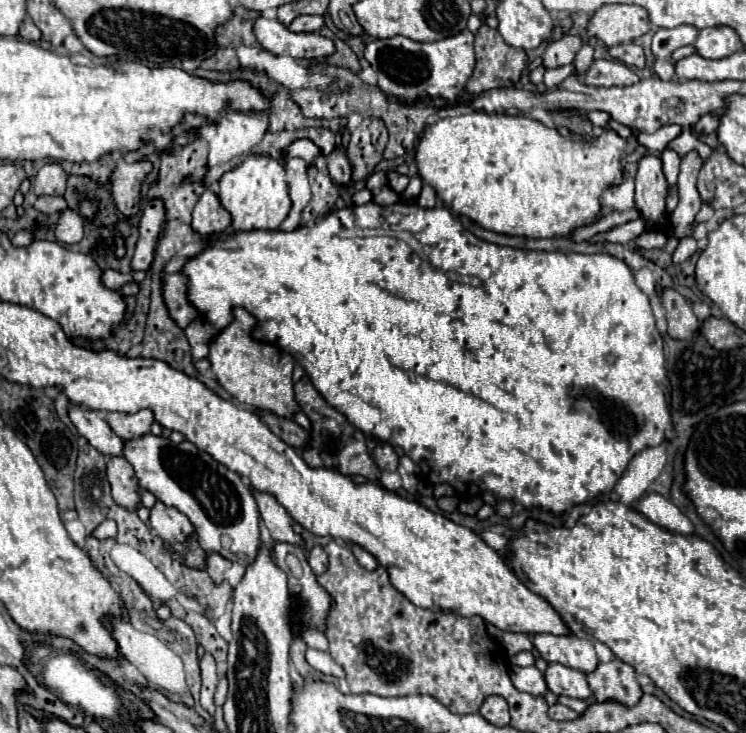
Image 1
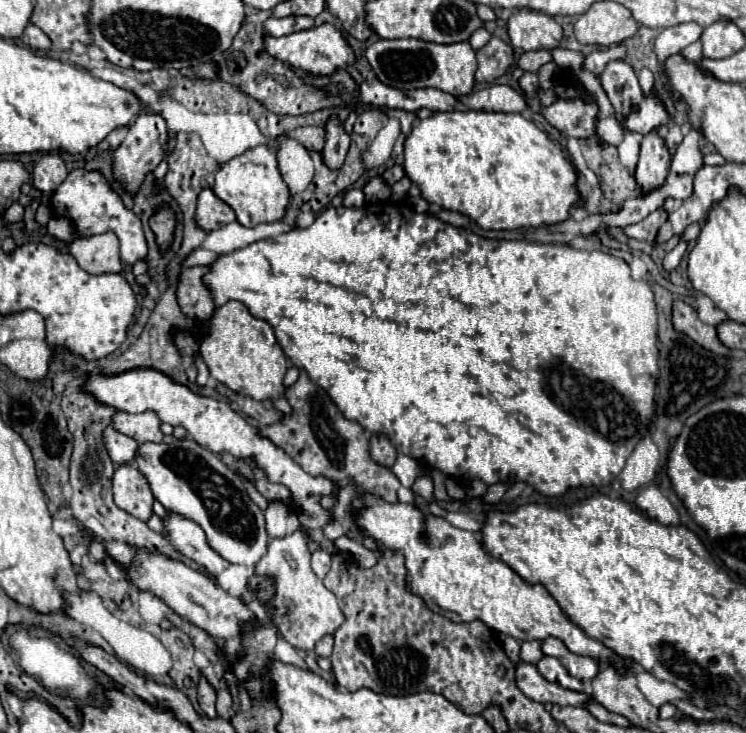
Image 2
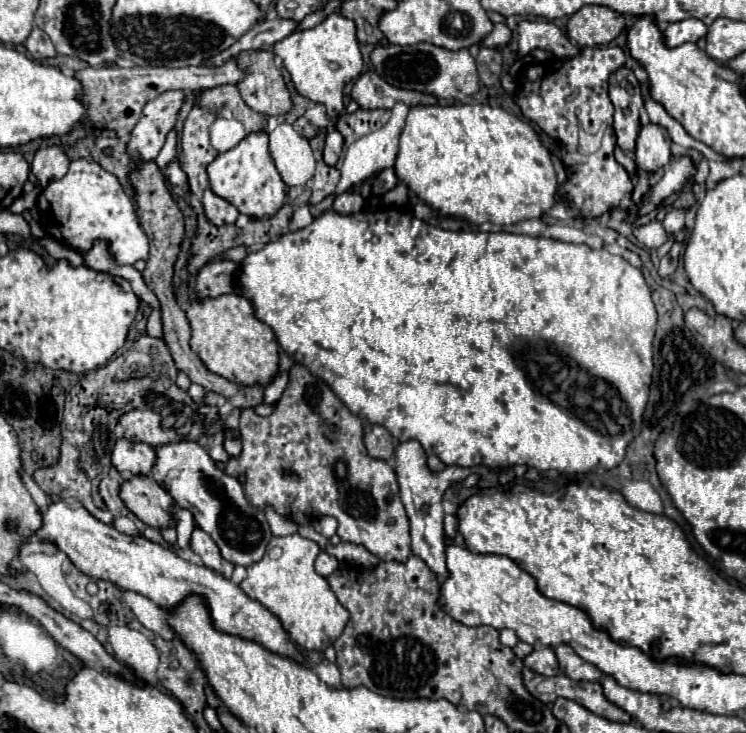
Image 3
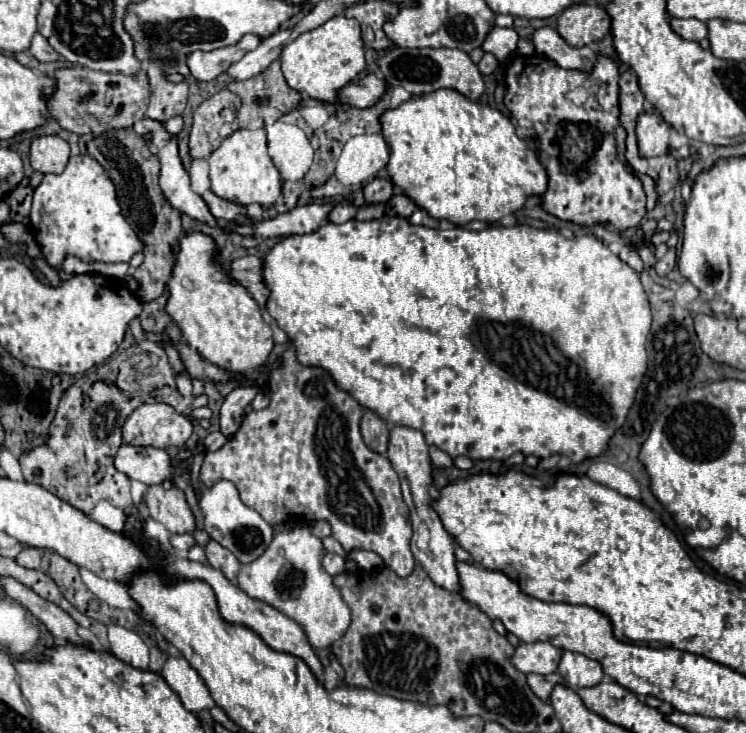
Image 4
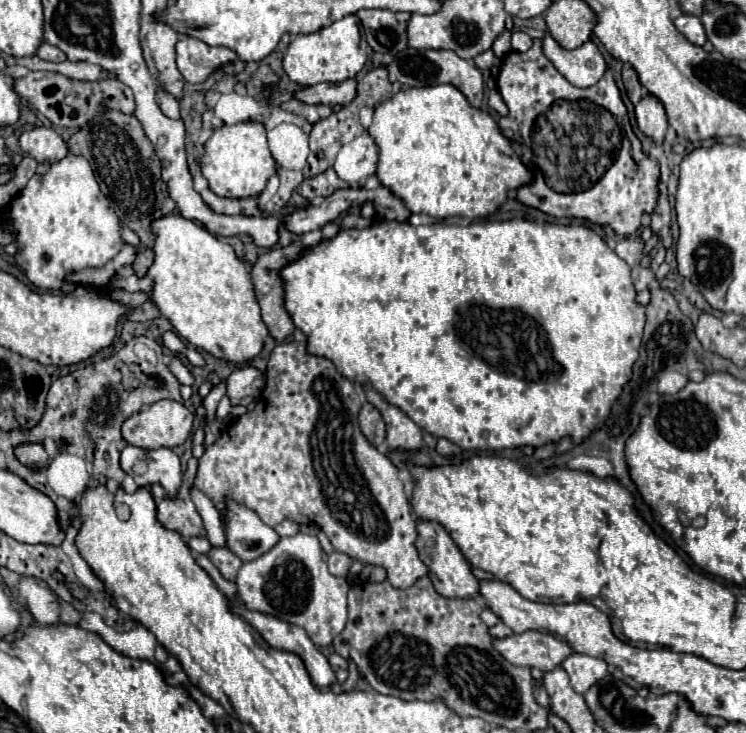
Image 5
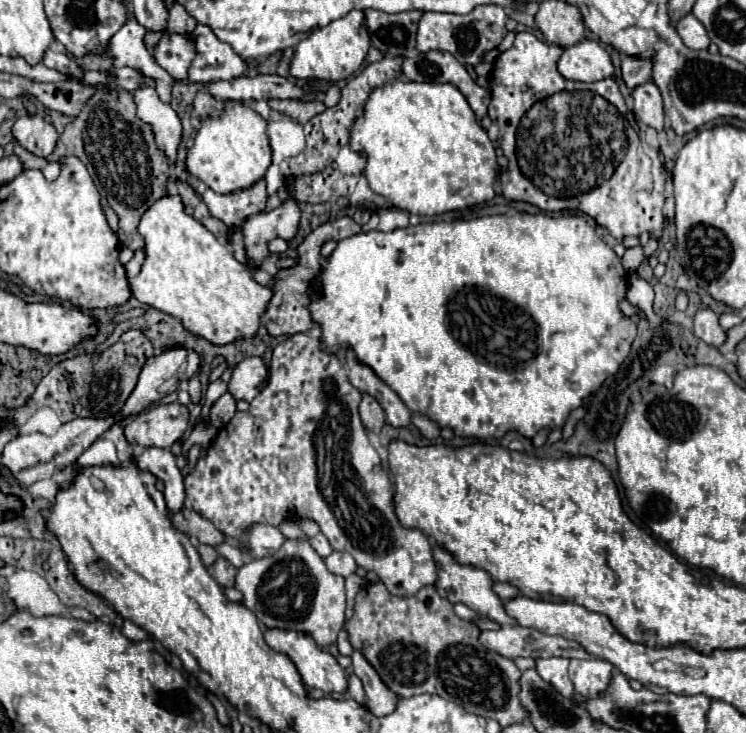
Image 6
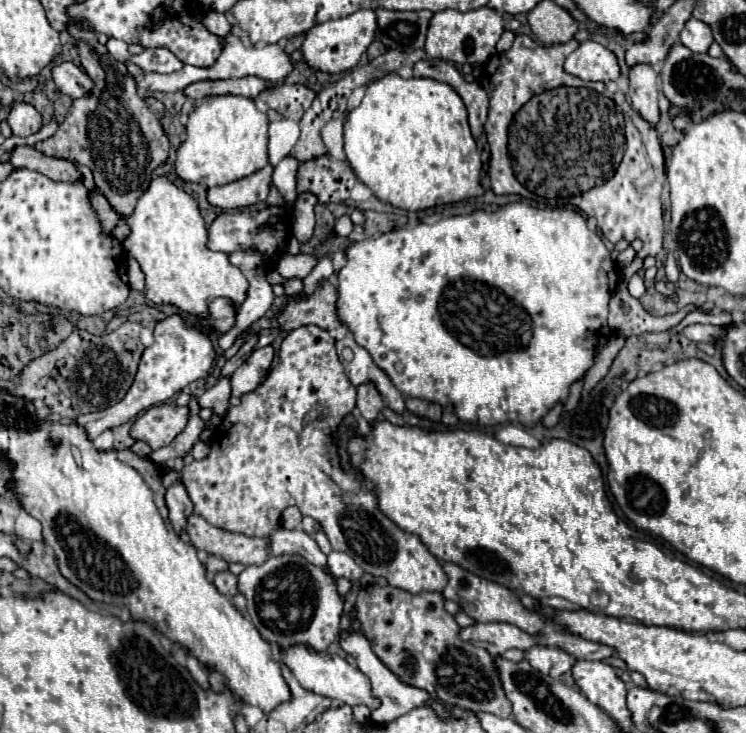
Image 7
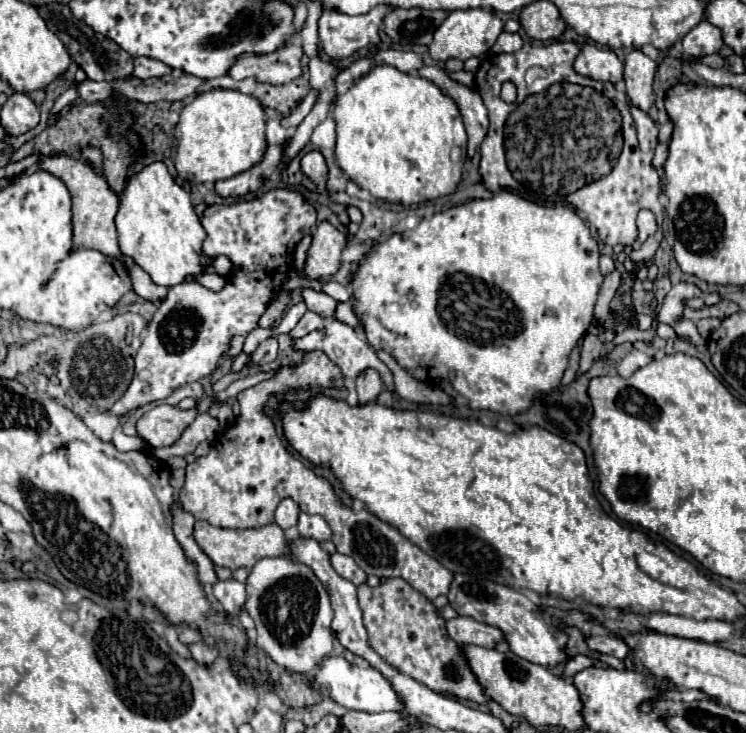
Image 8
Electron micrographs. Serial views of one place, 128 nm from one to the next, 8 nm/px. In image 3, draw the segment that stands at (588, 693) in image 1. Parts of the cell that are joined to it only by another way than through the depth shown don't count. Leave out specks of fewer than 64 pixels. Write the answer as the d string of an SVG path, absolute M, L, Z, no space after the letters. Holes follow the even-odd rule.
M552 648L534 650L530 656L524 658L524 664L542 676L556 676L560 672L560 666L558 666L558 660Z

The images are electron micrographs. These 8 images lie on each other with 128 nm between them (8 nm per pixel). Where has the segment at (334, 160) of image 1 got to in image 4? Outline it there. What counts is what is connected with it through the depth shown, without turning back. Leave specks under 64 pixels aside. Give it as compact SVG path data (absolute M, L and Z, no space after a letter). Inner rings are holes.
M334 16L322 26L300 34L294 42L290 42L282 50L282 72L296 92L306 92L314 100L336 102L336 94L344 88L352 78L356 78L366 62L364 62L364 44L360 38L360 24L354 18Z

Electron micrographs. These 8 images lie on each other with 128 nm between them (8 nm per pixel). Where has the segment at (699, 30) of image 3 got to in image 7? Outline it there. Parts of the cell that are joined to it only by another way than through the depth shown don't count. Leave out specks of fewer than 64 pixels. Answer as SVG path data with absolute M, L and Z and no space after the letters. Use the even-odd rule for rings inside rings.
M690 18L686 24L684 24L684 30L680 32L680 42L690 48L692 52L708 52L710 44L712 44L712 32L710 32L710 26L696 20L696 18Z

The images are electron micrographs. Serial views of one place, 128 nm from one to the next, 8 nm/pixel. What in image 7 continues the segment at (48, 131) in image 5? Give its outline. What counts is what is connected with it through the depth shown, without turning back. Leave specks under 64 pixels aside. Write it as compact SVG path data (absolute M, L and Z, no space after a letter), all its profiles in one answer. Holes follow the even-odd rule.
M16 102L10 110L10 116L8 116L8 124L12 128L12 132L20 138L26 138L30 134L36 134L40 132L42 128L42 116L38 114L38 110L30 104L24 104L24 102Z

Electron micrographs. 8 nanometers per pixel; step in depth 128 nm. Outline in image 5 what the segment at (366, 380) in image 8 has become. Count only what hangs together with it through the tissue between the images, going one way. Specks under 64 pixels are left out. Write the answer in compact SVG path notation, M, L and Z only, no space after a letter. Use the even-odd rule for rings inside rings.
M366 402L360 410L360 430L372 446L376 446L376 448L384 446L386 426L384 426L384 420L382 420L380 412L370 402Z

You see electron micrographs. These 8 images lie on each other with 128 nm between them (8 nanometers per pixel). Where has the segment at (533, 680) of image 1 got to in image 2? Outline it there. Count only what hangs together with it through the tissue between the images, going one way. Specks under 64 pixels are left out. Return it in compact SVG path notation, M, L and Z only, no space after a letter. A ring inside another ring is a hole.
M534 664L516 666L516 686L534 702L540 704L560 704L560 706L584 706L590 698L584 692L570 692L558 684L552 684L542 678Z

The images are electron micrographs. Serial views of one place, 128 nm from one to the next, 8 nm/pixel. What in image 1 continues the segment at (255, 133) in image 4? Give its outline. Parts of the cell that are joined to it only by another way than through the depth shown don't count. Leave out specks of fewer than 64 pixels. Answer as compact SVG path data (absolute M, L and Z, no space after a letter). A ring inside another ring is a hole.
M264 154L248 156L238 168L226 172L220 178L218 198L220 198L220 204L232 214L234 230L280 228L280 224L284 222L284 218L292 208L284 166L272 156L264 156Z

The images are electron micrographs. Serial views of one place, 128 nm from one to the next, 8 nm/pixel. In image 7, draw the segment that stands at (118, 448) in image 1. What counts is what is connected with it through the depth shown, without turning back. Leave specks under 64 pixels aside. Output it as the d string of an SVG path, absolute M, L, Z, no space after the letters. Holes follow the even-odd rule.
M180 480L166 490L166 506L170 510L170 522L172 522L174 530L180 534L184 530L186 518L192 514L192 502Z

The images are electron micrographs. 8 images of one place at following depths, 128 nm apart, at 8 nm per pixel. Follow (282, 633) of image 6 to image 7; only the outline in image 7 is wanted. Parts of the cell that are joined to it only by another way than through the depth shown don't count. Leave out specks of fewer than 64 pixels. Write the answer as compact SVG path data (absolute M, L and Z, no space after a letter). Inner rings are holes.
M300 644L300 646L288 646L288 650L280 650L282 652L282 662L290 668L290 672L296 676L296 680L300 682L302 688L316 692L320 696L328 696L334 700L340 700L348 706L356 706L356 704L366 704L368 708L376 708L380 702L372 696L370 692L370 682L368 678L356 668L350 666L344 658L340 658L338 654L328 654L328 652L314 652L308 644Z

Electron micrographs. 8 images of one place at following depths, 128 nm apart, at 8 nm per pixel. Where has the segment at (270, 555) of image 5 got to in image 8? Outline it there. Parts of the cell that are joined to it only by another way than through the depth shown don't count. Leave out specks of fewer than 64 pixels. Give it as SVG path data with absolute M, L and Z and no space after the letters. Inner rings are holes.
M276 556L276 558L264 558L254 564L254 568L248 574L246 580L246 610L252 616L256 624L256 646L264 650L276 664L284 666L288 672L300 672L306 674L316 668L316 664L326 658L332 652L332 618L334 610L328 598L328 592L324 584L316 578L312 568L308 568L302 562L296 562L286 556Z

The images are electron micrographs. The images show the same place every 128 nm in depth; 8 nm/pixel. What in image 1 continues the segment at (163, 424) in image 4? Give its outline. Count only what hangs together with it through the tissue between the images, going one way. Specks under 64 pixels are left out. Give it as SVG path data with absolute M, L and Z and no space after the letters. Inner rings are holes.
M140 410L136 414L108 412L106 422L122 440L132 440L132 438L138 438L138 436L150 432L150 424L154 422L154 414L150 410Z

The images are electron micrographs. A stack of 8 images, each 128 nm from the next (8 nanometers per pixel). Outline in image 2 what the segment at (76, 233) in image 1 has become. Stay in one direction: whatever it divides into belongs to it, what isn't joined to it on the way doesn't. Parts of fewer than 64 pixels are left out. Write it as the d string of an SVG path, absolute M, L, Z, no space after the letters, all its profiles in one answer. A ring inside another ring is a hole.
M52 216L52 220L48 222L48 234L58 238L58 240L64 240L64 242L72 242L76 236L76 228L74 224L68 220L68 218L58 218L58 216Z

